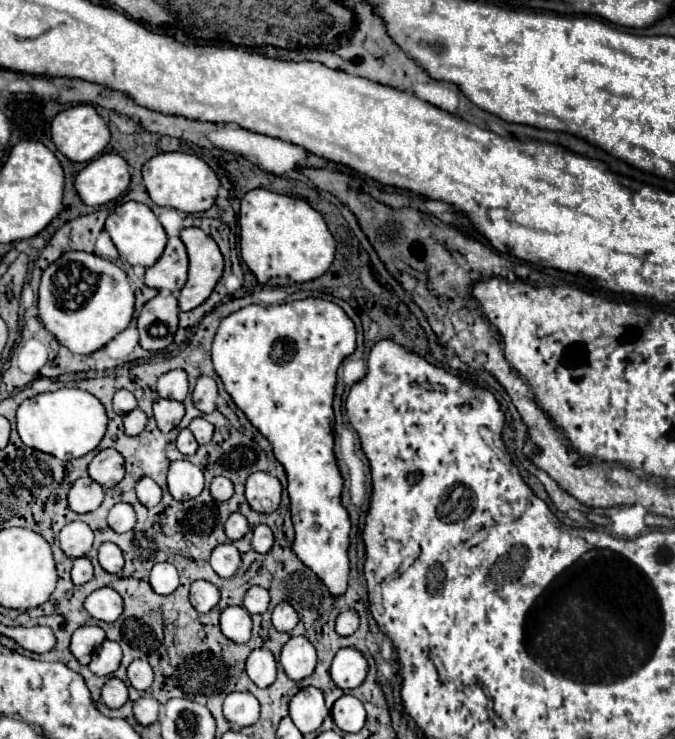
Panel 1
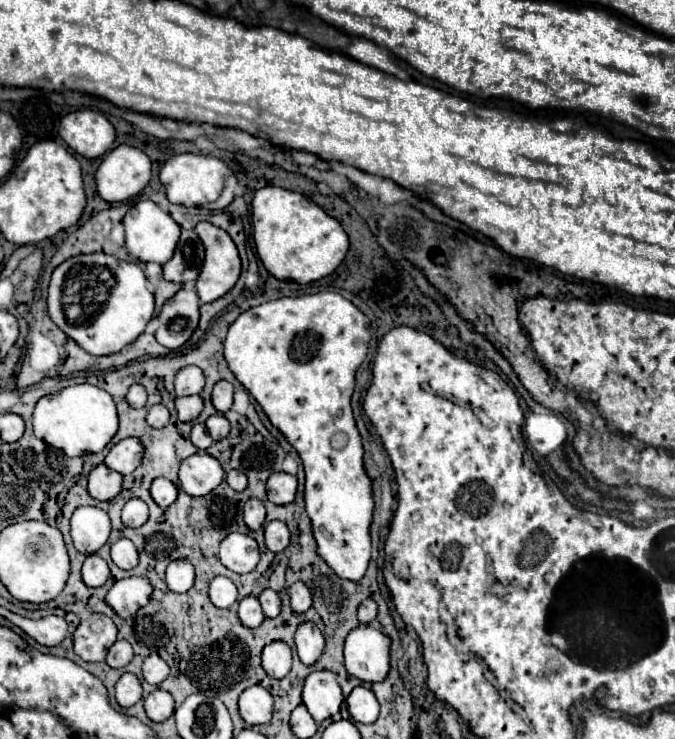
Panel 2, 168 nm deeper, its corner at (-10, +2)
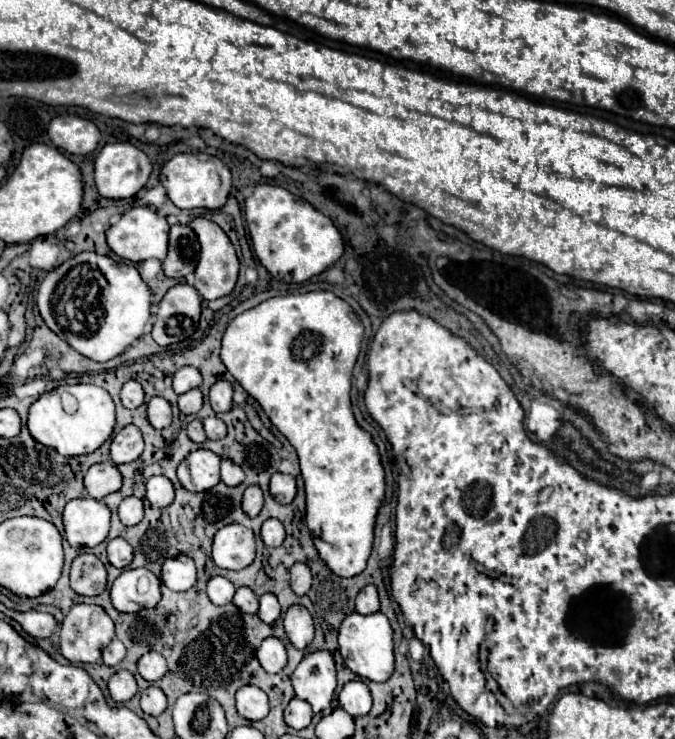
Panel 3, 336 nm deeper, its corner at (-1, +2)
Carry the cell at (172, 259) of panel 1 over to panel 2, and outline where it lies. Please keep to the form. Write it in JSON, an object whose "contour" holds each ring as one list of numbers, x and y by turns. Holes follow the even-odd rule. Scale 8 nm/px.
{"contour":[[183,229,173,259,163,265,163,277,175,283,195,281,203,265,203,257,205,251,199,235,193,229]]}

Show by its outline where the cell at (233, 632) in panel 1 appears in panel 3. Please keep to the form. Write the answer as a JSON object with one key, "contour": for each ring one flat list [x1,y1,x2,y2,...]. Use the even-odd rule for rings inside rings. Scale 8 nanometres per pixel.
{"contour":[[248,587,236,589,236,595,234,595,232,603,234,603,240,611,250,613,250,615,258,611,258,597,256,597,256,595,252,593,252,589,248,589]]}

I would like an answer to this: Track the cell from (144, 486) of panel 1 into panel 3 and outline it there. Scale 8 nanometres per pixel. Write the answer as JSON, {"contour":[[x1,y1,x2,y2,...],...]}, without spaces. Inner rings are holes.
{"contour":[[158,475,158,477,150,477,146,481,146,499,150,501,152,507,168,507,174,499,174,487,170,483,170,479]]}

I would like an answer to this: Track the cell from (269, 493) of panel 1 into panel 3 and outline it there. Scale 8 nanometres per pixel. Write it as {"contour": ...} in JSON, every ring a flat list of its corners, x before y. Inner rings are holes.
{"contour":[[274,473,270,479,270,495,274,497,274,501,288,505,296,495,296,479,292,475]]}

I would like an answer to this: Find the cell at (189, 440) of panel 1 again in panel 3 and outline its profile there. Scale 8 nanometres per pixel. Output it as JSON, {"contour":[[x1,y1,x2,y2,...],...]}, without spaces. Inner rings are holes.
{"contour":[[194,419,194,421,188,423,188,437,190,437,190,441,194,441,194,443,202,443,202,441,206,441,206,433,204,433,202,421]]}

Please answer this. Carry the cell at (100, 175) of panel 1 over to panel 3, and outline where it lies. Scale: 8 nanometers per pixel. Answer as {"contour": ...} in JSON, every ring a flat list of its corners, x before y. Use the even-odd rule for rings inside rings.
{"contour":[[108,143,94,161,94,179,100,197,128,199,148,181,152,163,132,143]]}

